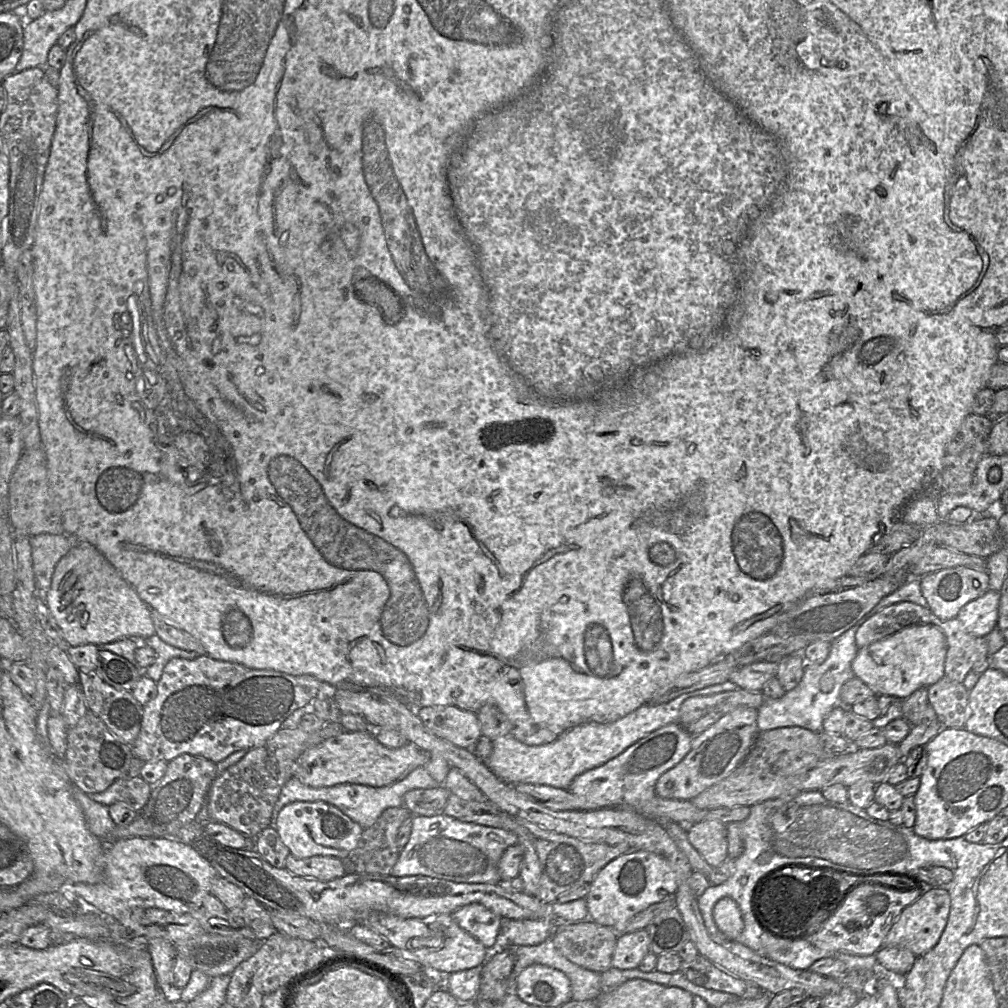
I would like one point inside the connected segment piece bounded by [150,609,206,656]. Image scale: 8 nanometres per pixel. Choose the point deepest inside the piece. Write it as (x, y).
(168, 632)

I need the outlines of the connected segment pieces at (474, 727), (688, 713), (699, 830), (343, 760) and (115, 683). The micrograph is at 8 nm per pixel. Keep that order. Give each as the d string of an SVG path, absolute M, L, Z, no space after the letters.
M426 706L416 713L433 735L459 748L473 750L481 737L480 724L474 712L456 706Z
M738 689L685 700L679 709L678 724L695 736L738 707L758 709L764 701L761 691Z
M701 820L687 825L689 842L712 867L728 859L727 825L717 820Z
M344 731L303 752L294 764L293 777L313 788L343 783L383 787L402 780L412 770L424 767L425 763L425 751L413 743L407 742L396 749L388 748L379 743L370 731Z
M99 650L96 673L113 688L130 692L143 676L143 671L135 664L103 650Z

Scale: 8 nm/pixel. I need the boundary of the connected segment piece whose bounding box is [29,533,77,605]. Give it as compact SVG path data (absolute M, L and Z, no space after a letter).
M45 533L31 536L29 541L31 545L33 573L35 577L35 594L40 600L44 601L45 605L47 605L46 598L51 586L54 569L60 559L76 544L77 540L74 536L67 534Z

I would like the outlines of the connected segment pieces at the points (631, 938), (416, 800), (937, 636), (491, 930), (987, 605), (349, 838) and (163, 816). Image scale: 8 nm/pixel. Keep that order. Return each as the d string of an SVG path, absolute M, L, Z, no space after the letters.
M646 929L618 935L612 957L612 967L628 970L638 968L650 952L650 938Z
M444 787L413 789L403 796L403 806L412 816L431 817L443 813L450 792Z
M930 624L907 626L868 646L859 648L852 661L854 675L875 695L907 698L921 687L928 687L944 676L947 642L944 633Z
M471 903L451 914L455 922L466 932L491 949L500 933L501 917L485 906Z
M989 589L964 605L956 618L969 634L985 637L997 625L1000 598L1000 592Z
M297 801L285 805L279 811L273 828L289 853L301 859L313 856L333 856L340 860L348 860L363 832L356 822L338 808L323 801Z
M183 754L168 762L164 776L152 786L149 800L137 812L154 827L153 837L173 836L194 821L203 805L208 804L208 794L217 776L216 764L203 757Z

